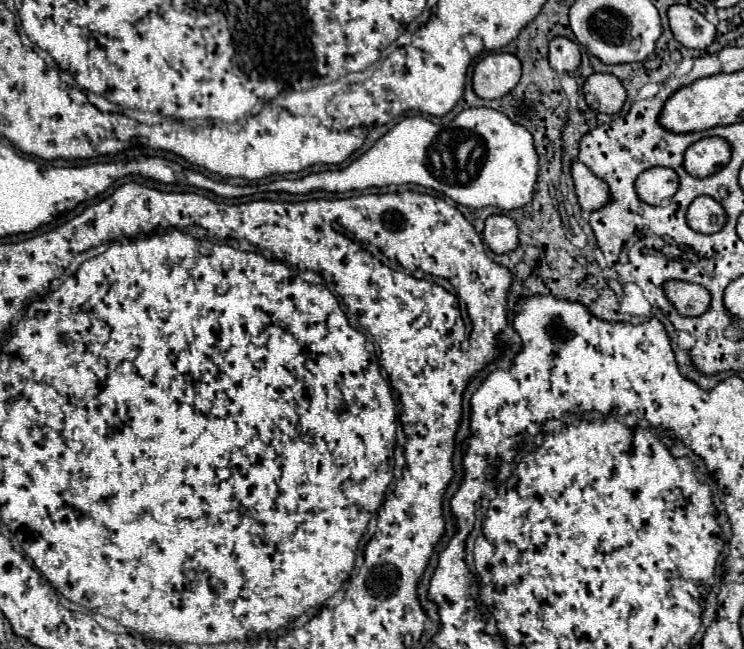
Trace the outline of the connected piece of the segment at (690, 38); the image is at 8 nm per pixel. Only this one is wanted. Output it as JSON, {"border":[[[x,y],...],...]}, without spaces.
{"border":[[[683,4],[671,6],[669,24],[671,24],[675,40],[679,40],[687,48],[703,50],[715,40],[717,28],[711,22],[707,22],[703,14],[699,14],[697,10],[689,6],[683,6]]]}

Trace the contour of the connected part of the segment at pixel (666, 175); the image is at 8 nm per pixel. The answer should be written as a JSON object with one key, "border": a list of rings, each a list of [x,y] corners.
{"border":[[[649,168],[639,174],[635,182],[637,194],[647,204],[661,204],[665,198],[673,198],[679,190],[679,176],[671,168]]]}

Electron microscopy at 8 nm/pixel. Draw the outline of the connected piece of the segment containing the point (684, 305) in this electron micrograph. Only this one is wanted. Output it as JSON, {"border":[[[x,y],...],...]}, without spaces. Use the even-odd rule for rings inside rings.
{"border":[[[669,280],[665,292],[681,316],[701,316],[711,304],[709,290],[693,282]]]}

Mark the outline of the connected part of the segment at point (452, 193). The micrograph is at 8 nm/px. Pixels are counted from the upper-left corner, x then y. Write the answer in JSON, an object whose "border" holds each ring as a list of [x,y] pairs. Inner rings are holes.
{"border":[[[491,108],[463,110],[455,120],[451,120],[445,126],[433,124],[423,116],[409,116],[409,118],[401,120],[399,124],[395,124],[393,130],[389,130],[381,140],[377,140],[377,144],[369,152],[365,152],[361,158],[351,162],[347,168],[309,174],[309,176],[299,178],[299,180],[277,180],[277,182],[271,182],[265,186],[241,188],[241,186],[231,186],[225,182],[211,180],[211,178],[207,178],[199,172],[193,172],[193,170],[185,171],[186,183],[189,186],[209,190],[209,192],[223,196],[223,198],[241,198],[241,196],[249,196],[255,192],[309,194],[315,190],[349,192],[349,190],[365,190],[365,188],[389,186],[389,184],[419,184],[419,186],[425,186],[425,188],[431,188],[437,192],[443,192],[445,196],[449,196],[457,204],[463,204],[469,208],[497,206],[499,210],[513,210],[513,208],[523,208],[525,204],[529,204],[533,200],[533,194],[535,194],[537,174],[539,174],[539,158],[537,158],[537,150],[535,150],[531,132],[525,126],[509,120],[503,112],[497,112]]]}

